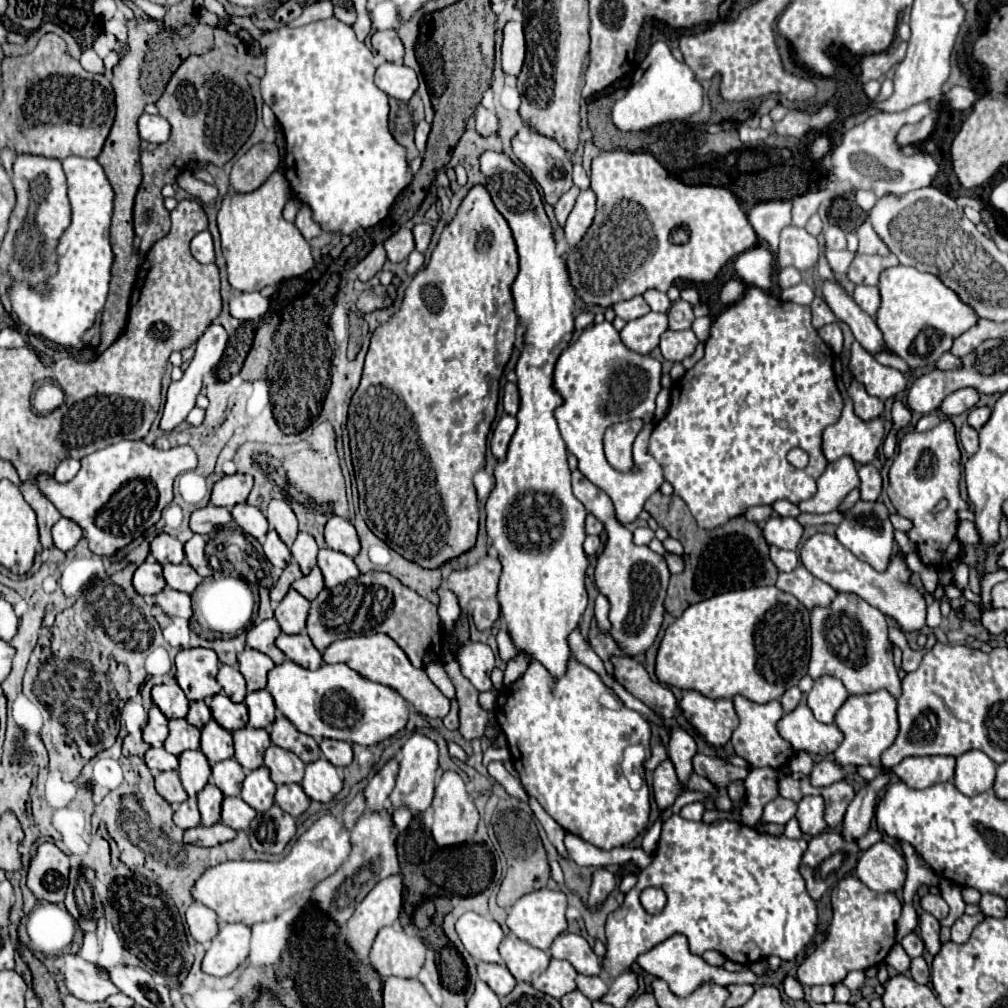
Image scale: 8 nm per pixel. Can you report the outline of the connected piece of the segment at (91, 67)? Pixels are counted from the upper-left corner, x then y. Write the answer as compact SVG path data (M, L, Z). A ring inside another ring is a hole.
M92 48L90 50L84 50L82 52L82 58L80 58L80 64L84 70L92 72L92 74L107 74L112 76L112 71L104 68L104 62ZM84 52L92 52L92 54L84 54Z

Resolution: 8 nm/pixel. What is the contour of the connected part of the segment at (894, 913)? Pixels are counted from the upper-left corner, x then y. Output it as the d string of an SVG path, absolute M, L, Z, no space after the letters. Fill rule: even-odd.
M846 876L832 888L830 900L834 916L828 928L828 938L798 966L798 980L806 986L836 984L850 970L866 970L870 966L878 966L896 942L894 926L900 918L902 904L892 892L872 892L856 876Z

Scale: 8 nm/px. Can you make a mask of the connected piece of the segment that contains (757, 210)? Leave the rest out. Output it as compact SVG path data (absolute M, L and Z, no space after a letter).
M792 200L778 202L760 202L748 213L748 220L760 240L768 242L772 252L778 248L778 236L784 226L790 224Z

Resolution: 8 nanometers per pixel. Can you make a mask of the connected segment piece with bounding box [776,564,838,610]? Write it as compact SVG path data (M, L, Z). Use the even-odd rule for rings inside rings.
M802 564L792 572L782 572L776 580L776 588L796 596L808 610L816 606L828 606L836 598L836 590L830 584L824 584L820 578L810 574Z

